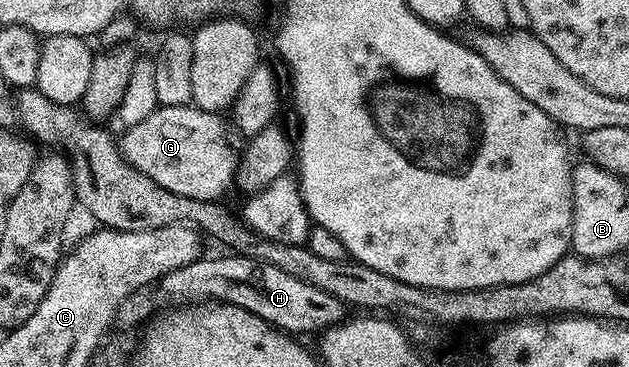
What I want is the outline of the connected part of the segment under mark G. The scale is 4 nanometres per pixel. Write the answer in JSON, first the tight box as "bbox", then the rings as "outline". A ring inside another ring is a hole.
{"bbox":[121,104,237,200],"outline":[[[191,104],[181,106],[160,106],[149,114],[149,118],[144,118],[142,122],[137,122],[137,126],[126,129],[121,136],[121,151],[124,159],[134,168],[141,170],[157,186],[169,190],[173,194],[181,194],[185,198],[197,198],[198,200],[220,199],[219,195],[228,187],[235,183],[235,166],[237,163],[236,149],[231,149],[231,144],[227,141],[227,136],[223,133],[222,115],[214,112],[206,112],[196,108]]]}

